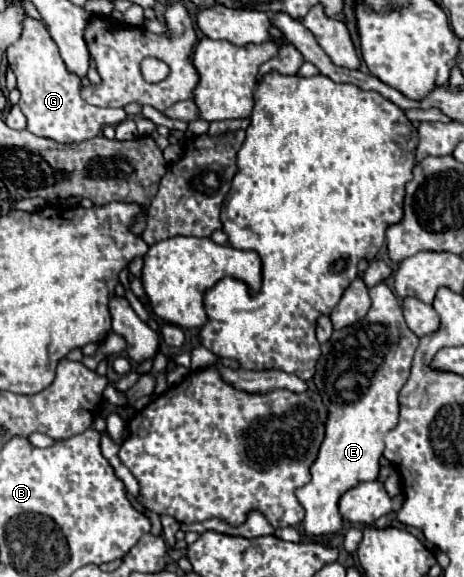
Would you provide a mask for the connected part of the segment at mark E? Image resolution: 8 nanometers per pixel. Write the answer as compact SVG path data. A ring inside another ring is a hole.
M386 283L370 289L372 307L366 317L346 329L334 331L322 345L314 385L328 409L324 441L310 467L312 479L296 489L306 517L308 535L336 533L342 527L338 499L350 487L378 477L378 461L384 451L384 435L398 423L398 393L410 377L418 337L408 329L402 307ZM342 365L346 367L342 371Z

